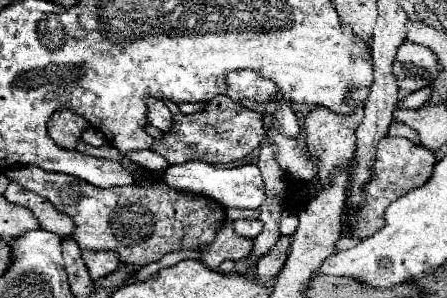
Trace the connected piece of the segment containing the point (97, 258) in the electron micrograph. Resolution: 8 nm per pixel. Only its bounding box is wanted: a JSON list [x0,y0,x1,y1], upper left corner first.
[82,251,120,279]

